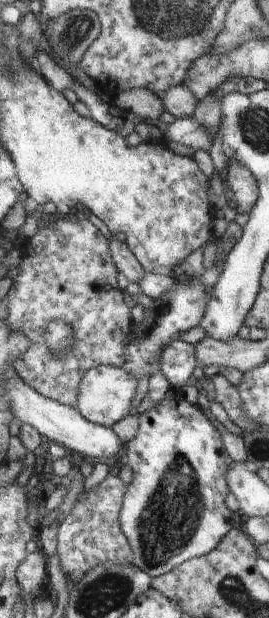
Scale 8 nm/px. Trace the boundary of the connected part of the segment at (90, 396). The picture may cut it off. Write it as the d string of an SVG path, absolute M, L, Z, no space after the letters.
M97 366L97 368L91 368L83 378L79 379L81 390L80 403L76 406L77 412L93 424L107 428L113 426L129 410L129 402L131 402L135 386L137 386L135 378L137 376L126 372L122 367Z

